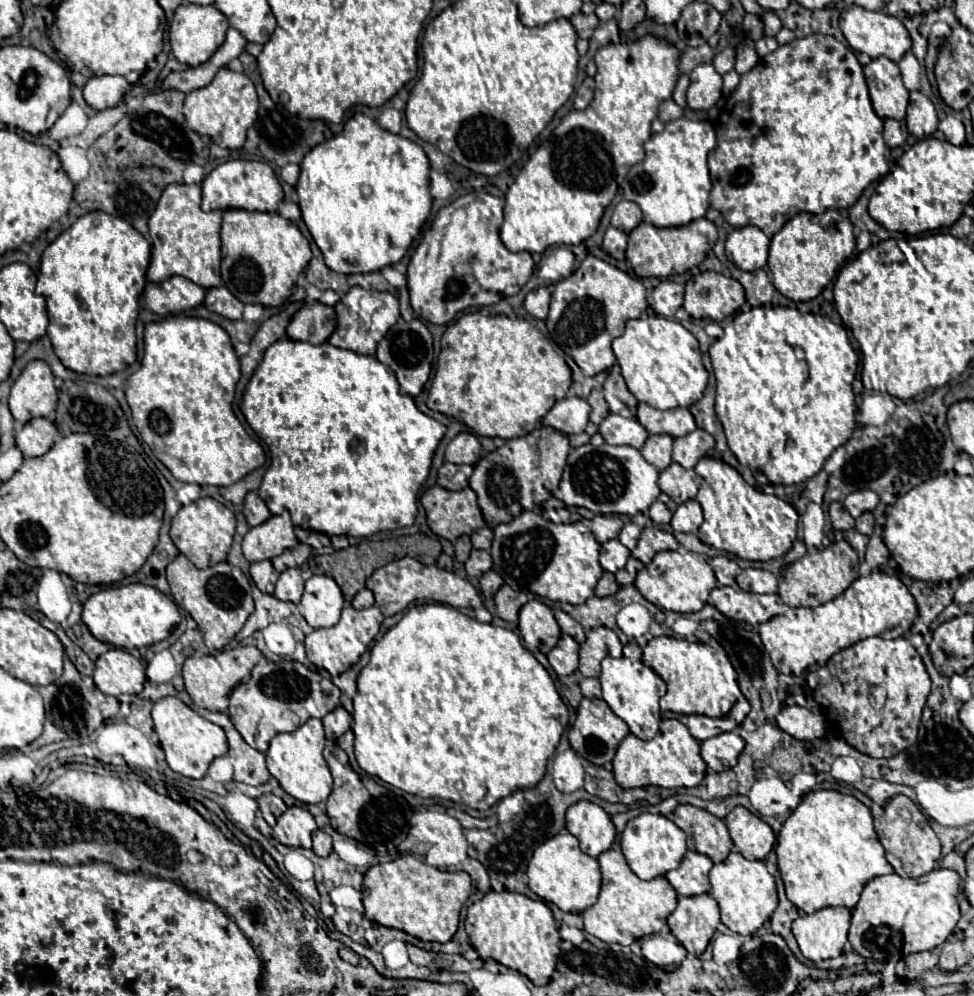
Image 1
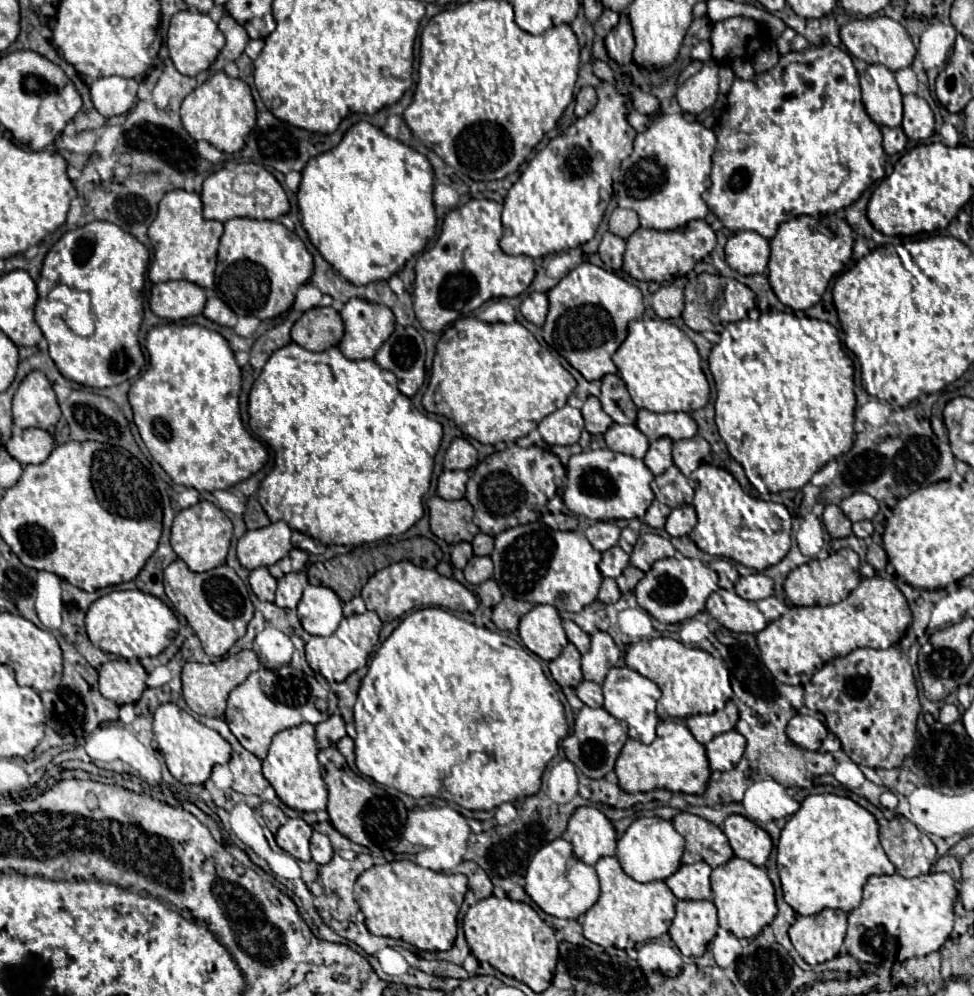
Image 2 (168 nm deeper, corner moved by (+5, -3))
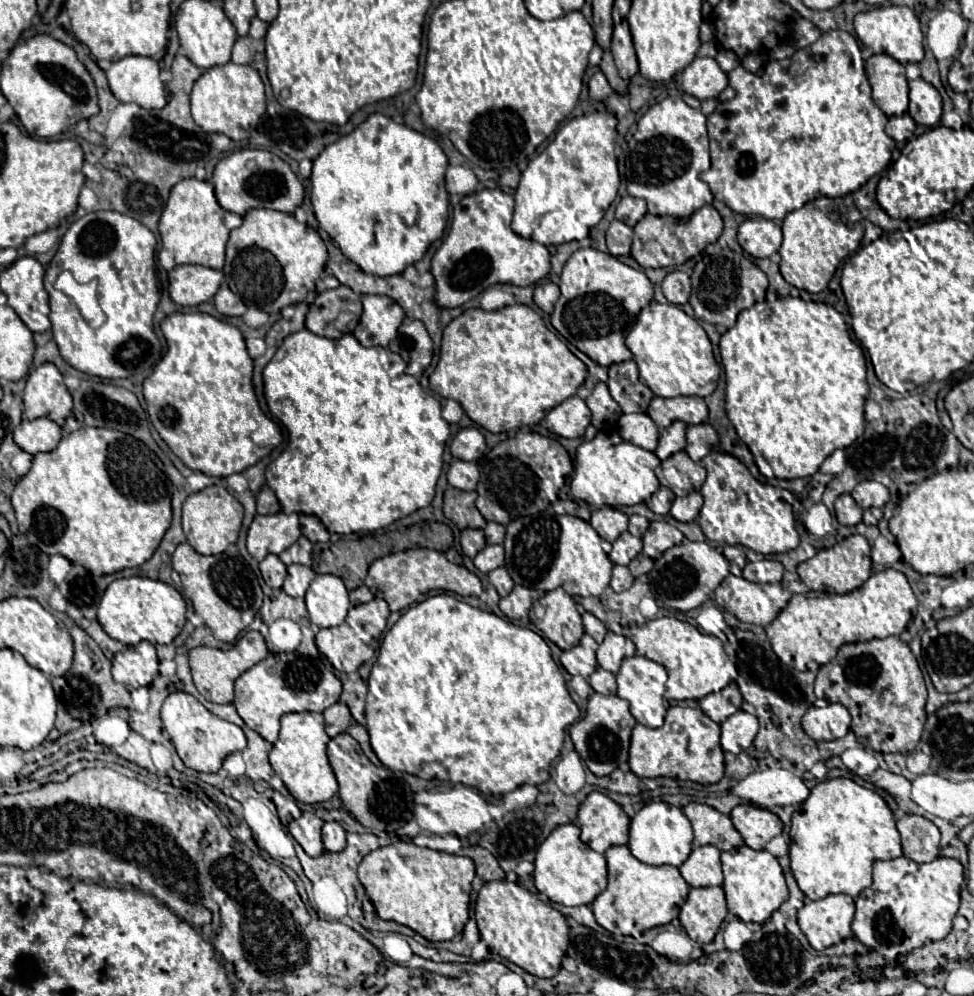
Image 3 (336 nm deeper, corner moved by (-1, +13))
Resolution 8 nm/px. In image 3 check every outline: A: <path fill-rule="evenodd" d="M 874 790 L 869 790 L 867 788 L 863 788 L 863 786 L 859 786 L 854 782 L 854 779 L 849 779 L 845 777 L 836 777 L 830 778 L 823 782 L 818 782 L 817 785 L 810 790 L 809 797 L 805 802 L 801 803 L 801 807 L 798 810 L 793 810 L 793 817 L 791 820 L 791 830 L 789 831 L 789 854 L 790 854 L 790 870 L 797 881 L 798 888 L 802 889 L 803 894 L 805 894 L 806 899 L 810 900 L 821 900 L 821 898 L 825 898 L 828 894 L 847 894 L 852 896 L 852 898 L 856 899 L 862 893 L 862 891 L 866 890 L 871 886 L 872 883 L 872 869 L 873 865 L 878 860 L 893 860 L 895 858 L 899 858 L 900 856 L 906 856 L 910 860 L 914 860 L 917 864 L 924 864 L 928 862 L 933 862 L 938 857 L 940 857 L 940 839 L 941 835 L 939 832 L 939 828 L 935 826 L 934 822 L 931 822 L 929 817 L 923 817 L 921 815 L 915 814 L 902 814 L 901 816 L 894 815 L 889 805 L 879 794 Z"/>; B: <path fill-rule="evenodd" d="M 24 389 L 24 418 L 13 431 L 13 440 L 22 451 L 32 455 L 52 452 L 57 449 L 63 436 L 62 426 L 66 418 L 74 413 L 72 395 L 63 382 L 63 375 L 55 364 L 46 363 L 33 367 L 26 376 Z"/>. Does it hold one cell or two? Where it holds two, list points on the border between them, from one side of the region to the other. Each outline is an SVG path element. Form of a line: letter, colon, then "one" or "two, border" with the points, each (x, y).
A: two, border (897, 816), (895, 824), (900, 836), (901, 851), (904, 854)
B: two, border (24, 418), (46, 417), (52, 419), (60, 427)

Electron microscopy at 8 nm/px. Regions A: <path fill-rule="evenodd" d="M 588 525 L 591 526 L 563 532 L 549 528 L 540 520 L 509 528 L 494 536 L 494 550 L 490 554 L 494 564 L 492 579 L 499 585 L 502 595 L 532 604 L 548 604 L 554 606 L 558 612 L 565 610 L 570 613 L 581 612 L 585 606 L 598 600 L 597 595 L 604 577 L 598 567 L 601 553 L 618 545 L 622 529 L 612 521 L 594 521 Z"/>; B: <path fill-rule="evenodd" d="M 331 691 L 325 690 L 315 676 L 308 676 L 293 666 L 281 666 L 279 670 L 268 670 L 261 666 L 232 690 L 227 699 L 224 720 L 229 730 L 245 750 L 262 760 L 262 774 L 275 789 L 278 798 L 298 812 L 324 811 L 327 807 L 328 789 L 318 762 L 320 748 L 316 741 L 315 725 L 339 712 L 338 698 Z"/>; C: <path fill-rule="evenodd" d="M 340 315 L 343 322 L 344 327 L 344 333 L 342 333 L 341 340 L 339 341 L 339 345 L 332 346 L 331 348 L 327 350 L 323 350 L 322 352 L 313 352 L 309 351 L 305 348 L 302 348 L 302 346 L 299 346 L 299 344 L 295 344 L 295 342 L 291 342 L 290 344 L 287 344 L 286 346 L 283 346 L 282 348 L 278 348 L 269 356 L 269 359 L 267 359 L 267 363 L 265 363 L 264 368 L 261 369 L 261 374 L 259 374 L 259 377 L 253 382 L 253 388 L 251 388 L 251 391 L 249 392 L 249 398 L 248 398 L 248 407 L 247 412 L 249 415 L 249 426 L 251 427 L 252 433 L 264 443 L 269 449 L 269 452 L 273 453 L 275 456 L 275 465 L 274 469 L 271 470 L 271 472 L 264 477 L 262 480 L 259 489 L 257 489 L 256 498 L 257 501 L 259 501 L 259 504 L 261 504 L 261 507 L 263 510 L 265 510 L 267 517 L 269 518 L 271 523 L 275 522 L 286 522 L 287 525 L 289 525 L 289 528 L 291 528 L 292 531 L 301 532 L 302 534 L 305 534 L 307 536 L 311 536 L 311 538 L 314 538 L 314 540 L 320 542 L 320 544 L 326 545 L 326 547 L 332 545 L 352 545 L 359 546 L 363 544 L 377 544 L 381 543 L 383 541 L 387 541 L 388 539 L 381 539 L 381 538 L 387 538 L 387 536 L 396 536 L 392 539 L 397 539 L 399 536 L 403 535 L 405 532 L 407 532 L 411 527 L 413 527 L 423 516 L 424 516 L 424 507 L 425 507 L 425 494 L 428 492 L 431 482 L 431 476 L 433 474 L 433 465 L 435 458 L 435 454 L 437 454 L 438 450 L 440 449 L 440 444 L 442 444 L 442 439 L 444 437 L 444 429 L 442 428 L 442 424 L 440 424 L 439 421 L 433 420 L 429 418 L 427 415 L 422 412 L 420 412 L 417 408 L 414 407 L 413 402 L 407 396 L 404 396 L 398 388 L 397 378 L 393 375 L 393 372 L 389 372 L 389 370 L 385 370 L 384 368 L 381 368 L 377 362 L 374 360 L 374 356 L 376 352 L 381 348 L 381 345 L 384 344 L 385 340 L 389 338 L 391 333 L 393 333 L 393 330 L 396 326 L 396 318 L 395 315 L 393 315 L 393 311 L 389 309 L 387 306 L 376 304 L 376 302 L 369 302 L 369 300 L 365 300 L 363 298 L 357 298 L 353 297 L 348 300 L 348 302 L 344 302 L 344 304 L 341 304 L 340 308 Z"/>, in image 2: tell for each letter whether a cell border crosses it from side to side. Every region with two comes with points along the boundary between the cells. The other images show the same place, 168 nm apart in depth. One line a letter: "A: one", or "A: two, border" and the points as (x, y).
A: two, border (583, 528), (586, 539), (600, 553)
B: two, border (314, 725), (303, 721), (279, 731), (271, 739), (262, 761)
C: two, border (335, 347), (350, 359), (373, 359)

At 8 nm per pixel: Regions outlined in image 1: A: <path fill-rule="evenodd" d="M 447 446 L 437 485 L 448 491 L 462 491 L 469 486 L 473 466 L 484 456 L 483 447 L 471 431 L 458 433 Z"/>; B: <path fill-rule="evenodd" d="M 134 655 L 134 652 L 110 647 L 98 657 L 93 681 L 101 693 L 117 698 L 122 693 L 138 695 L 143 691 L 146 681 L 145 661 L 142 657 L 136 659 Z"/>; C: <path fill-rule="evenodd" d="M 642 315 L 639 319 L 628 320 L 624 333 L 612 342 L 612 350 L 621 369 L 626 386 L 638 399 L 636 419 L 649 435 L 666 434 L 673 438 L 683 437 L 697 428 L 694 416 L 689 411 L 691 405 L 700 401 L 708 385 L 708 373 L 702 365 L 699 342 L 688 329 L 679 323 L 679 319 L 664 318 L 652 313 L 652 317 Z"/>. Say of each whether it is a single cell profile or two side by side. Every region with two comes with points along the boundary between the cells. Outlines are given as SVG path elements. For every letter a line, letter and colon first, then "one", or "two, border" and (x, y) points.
A: two, border (445, 462), (469, 463), (473, 465)
B: one
C: two, border (639, 403), (645, 402), (660, 409), (676, 408), (678, 406), (688, 408)

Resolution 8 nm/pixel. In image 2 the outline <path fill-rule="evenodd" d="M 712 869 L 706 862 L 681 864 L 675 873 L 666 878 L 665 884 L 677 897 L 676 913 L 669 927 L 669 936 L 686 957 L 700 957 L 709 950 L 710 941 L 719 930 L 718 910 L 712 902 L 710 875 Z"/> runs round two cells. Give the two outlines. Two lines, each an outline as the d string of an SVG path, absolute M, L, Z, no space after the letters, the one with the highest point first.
M706 862L681 864L665 884L678 900L712 900L711 871Z
M678 900L676 913L669 927L669 936L686 957L700 957L709 950L710 941L718 932L718 910L712 900Z

